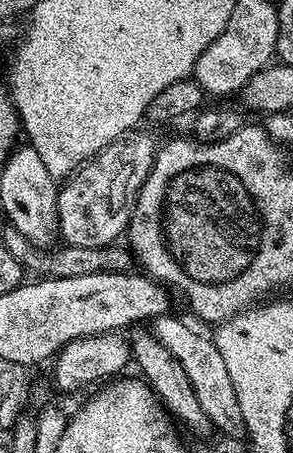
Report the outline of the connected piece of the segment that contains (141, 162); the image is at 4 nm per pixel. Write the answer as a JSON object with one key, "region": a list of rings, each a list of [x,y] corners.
{"region":[[[135,128],[108,144],[94,158],[82,163],[58,191],[58,234],[65,245],[77,248],[113,246],[130,228],[130,215],[158,155],[159,139]]]}

